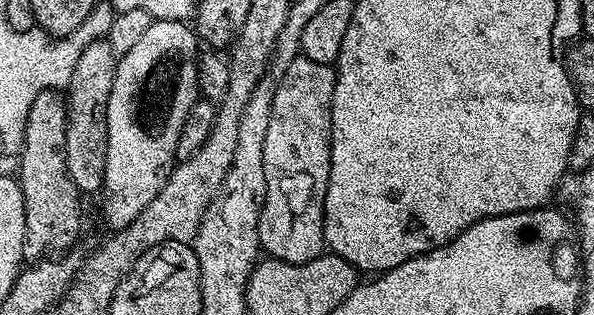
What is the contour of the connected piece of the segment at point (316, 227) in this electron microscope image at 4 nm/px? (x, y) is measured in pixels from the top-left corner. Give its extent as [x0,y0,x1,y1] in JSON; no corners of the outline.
[259,56,335,265]

